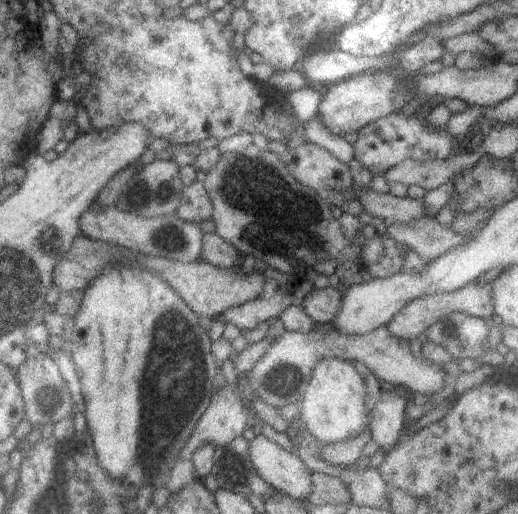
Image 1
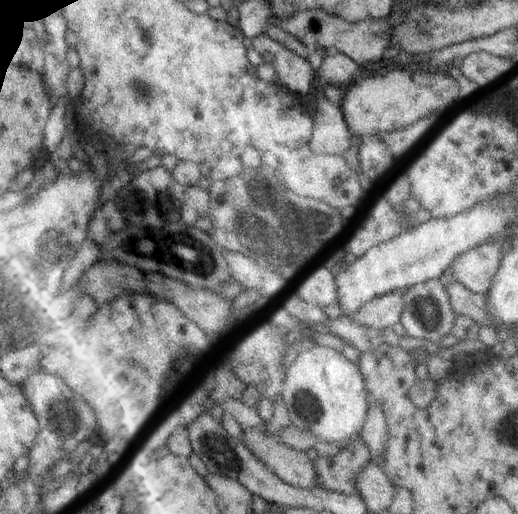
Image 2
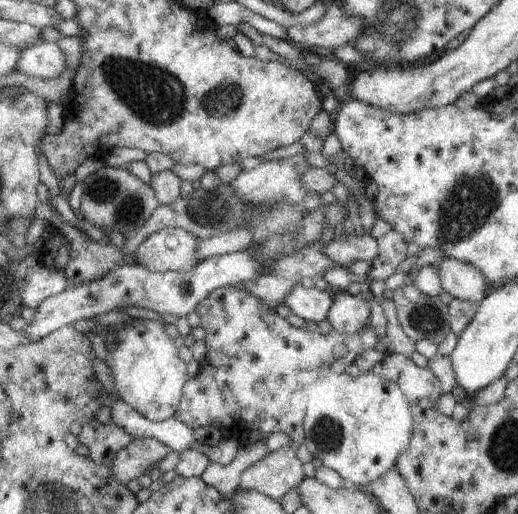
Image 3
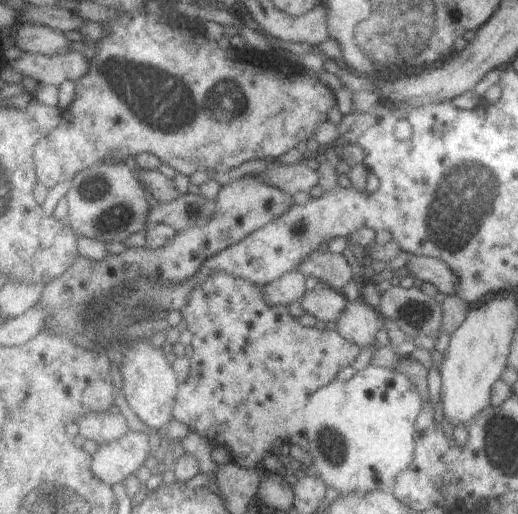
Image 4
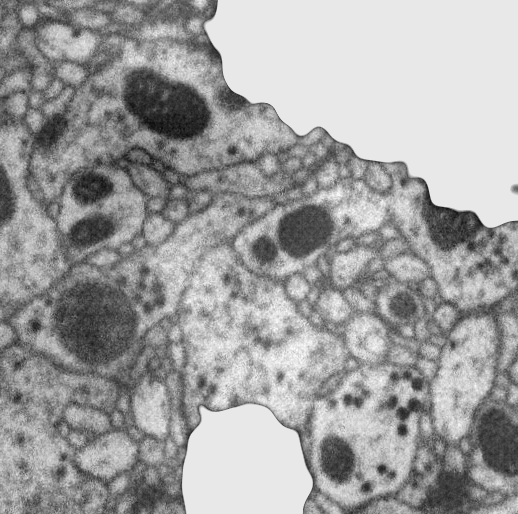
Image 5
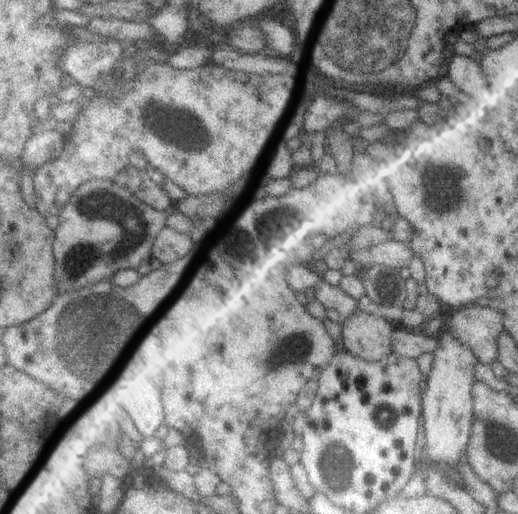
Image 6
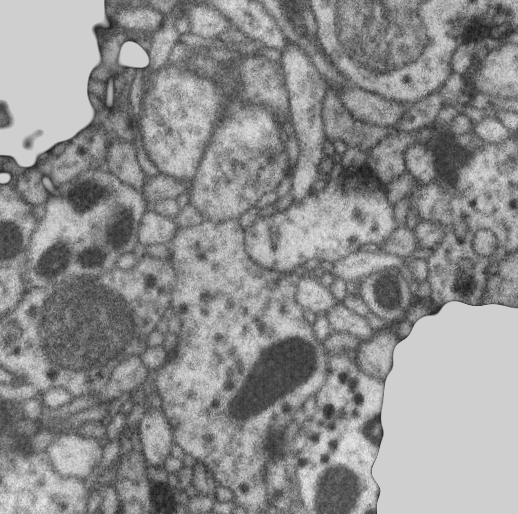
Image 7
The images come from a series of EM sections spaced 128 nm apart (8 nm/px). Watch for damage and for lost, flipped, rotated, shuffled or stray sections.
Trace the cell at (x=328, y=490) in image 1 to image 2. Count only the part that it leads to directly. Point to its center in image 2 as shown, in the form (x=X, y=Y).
(x=338, y=472)

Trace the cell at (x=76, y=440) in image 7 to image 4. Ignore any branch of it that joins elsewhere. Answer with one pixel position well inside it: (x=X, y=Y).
(x=116, y=462)

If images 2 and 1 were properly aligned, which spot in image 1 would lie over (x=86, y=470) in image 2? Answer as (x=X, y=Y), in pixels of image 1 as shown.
(x=68, y=449)

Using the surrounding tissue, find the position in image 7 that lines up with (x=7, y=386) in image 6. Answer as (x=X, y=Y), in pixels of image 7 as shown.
(x=0, y=372)

